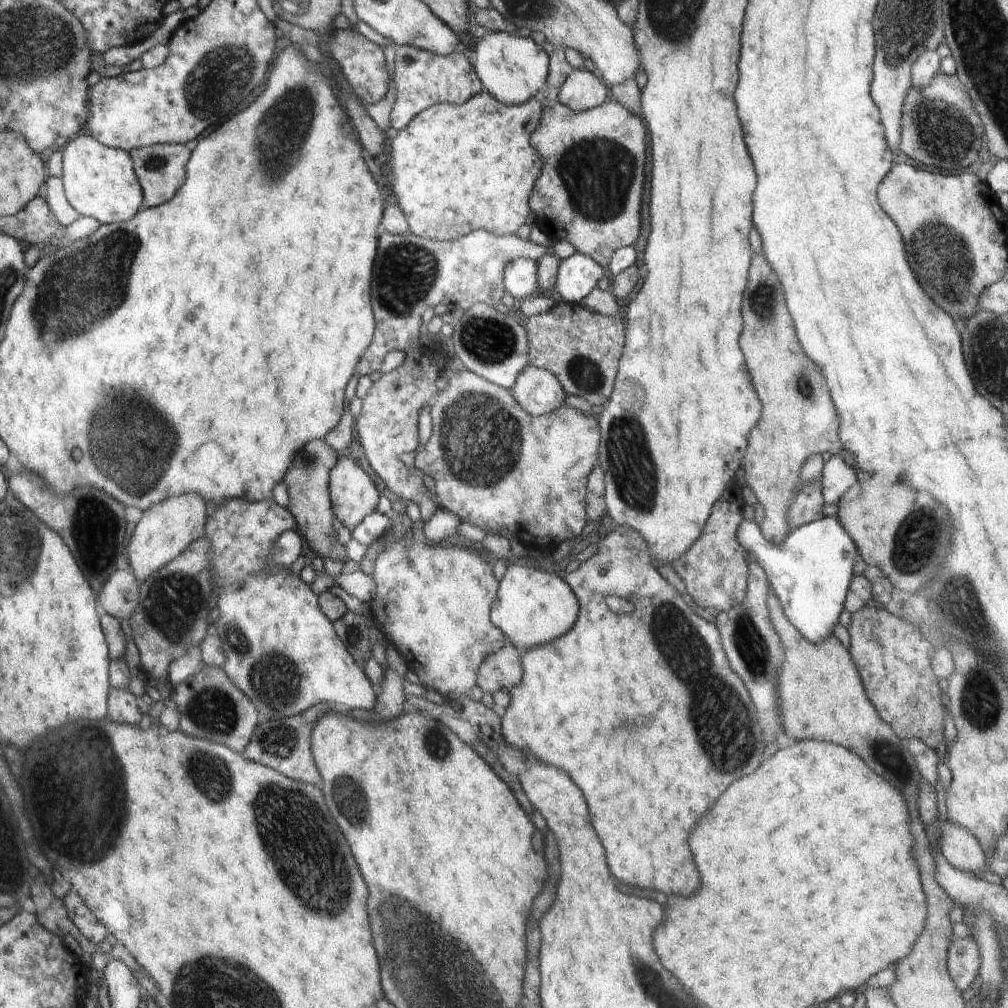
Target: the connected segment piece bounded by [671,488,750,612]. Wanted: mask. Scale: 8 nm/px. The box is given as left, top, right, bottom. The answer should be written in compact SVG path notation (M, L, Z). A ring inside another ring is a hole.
M735 489L721 497L712 508L710 518L694 542L682 554L682 558L672 562L672 568L682 578L685 593L692 597L695 604L702 608L715 608L726 612L736 606L746 596L748 580L748 554L738 543L738 526L744 520L744 509L747 506L737 495Z

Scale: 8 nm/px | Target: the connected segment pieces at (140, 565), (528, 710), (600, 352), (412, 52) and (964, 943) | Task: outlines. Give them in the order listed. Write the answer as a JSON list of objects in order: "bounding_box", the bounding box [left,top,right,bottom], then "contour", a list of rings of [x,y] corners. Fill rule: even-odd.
[{"bounding_box":[129,494,206,583],"contour":[[[182,494],[182,498],[170,498],[170,502],[162,502],[162,506],[148,510],[141,517],[129,544],[130,570],[135,573],[139,583],[170,565],[190,544],[206,534],[206,506],[204,500],[196,494]]]},{"bounding_box":[500,529,765,898],"contour":[[[632,529],[612,530],[610,534],[600,540],[598,546],[600,547],[598,551],[595,551],[594,547],[591,548],[590,556],[586,554],[574,572],[564,574],[564,578],[569,582],[570,588],[574,590],[576,598],[580,600],[578,622],[560,640],[554,640],[548,646],[544,644],[544,646],[532,648],[522,655],[522,680],[510,690],[511,700],[508,708],[500,710],[501,732],[508,745],[520,750],[524,756],[534,754],[540,762],[560,768],[570,778],[574,778],[574,784],[582,790],[582,794],[588,802],[592,824],[594,824],[598,838],[608,856],[608,868],[622,884],[636,886],[642,890],[658,890],[664,894],[680,894],[680,896],[688,898],[700,888],[700,874],[696,870],[696,864],[694,864],[690,848],[688,848],[688,834],[696,826],[698,818],[708,814],[708,810],[714,806],[714,802],[720,798],[720,794],[734,780],[752,774],[760,766],[765,749],[764,742],[762,742],[762,730],[756,720],[754,704],[750,700],[746,686],[742,684],[742,680],[738,678],[736,672],[732,671],[728,663],[728,658],[720,644],[718,628],[714,623],[698,616],[683,601],[682,594],[665,578],[662,578],[657,570],[654,570],[648,550],[646,550],[646,542],[640,538],[640,534]],[[612,592],[626,594],[626,598],[630,598],[630,602],[634,604],[634,614],[624,614],[624,616],[612,614],[606,606],[606,596]]]},{"bounding_box":[523,301,624,406],"contour":[[[560,301],[548,312],[523,320],[529,346],[529,365],[552,372],[566,395],[582,397],[592,406],[606,406],[624,348],[621,314],[601,315],[580,304]]]},{"bounding_box":[390,44,483,133],"contour":[[[410,44],[396,45],[394,68],[396,69],[394,81],[396,82],[396,99],[390,113],[391,131],[397,133],[410,124],[422,110],[441,103],[464,104],[472,96],[483,92],[474,66],[466,57],[465,49],[459,49],[453,54],[438,56],[426,50],[420,50]]]},{"bounding_box":[947,936,980,996],"contour":[[[972,936],[954,938],[948,949],[947,969],[963,995],[968,996],[971,992],[971,984],[979,974],[980,965],[979,946]]]}]

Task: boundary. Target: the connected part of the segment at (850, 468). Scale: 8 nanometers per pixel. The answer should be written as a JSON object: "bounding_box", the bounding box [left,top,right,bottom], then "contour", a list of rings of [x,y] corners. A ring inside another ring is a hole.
{"bounding_box":[821,456,860,506],"contour":[[[832,456],[822,470],[821,485],[825,503],[837,506],[860,476],[853,462],[841,456]]]}

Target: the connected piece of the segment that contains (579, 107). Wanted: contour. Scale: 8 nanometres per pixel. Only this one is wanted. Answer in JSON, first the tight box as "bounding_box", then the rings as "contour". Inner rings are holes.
{"bounding_box":[558,69,609,112],"contour":[[[574,69],[558,94],[560,104],[574,112],[584,112],[609,100],[609,89],[588,69]]]}

